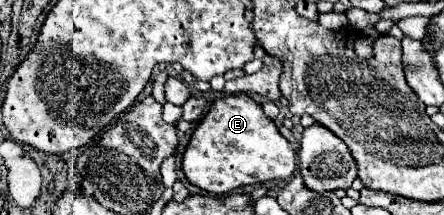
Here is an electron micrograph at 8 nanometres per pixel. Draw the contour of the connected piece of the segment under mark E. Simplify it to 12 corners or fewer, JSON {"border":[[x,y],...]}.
{"border":[[254,99],[212,103],[182,153],[198,189],[288,179],[296,153]]}

